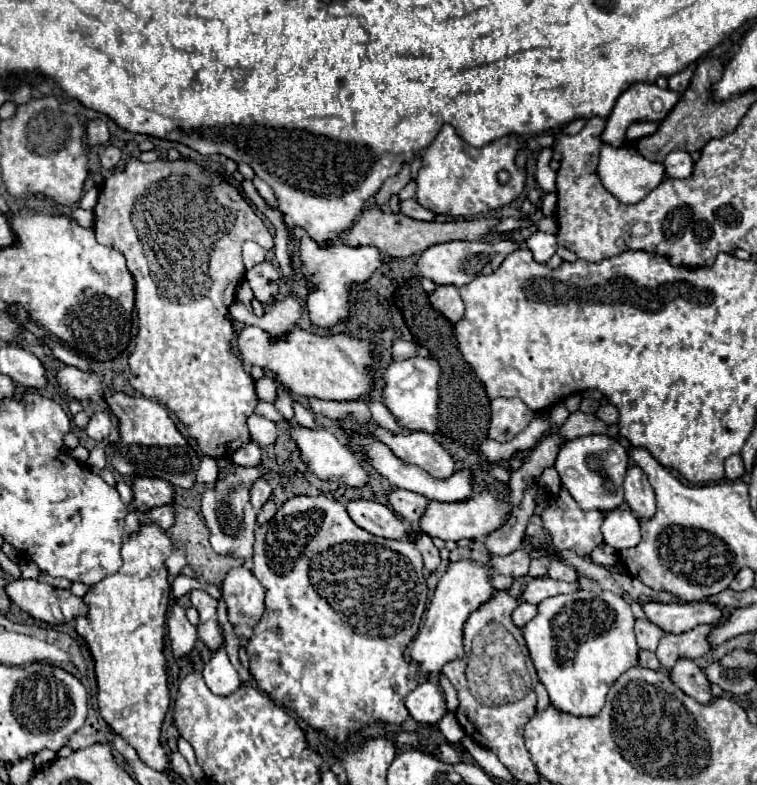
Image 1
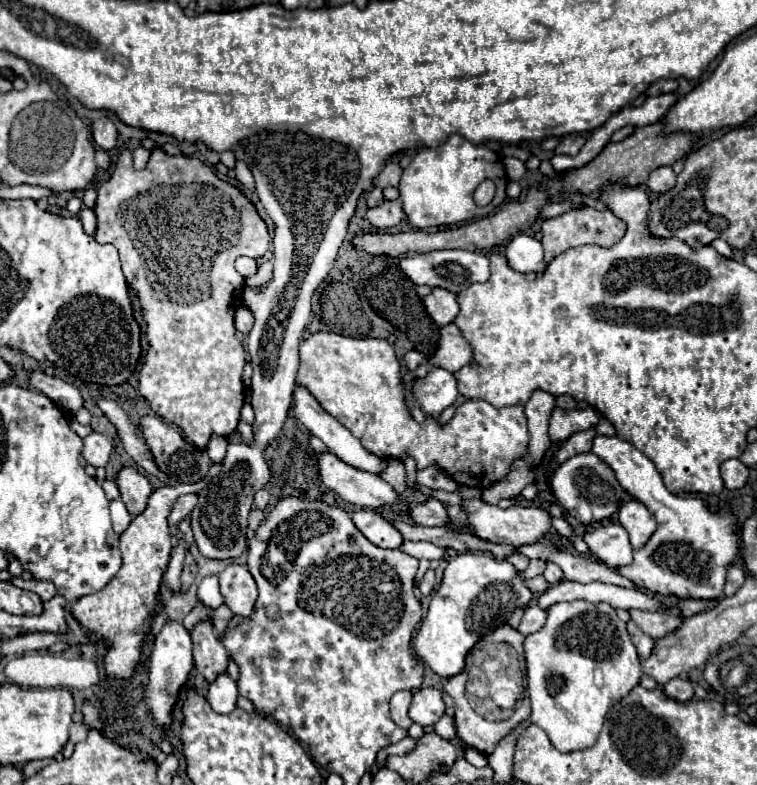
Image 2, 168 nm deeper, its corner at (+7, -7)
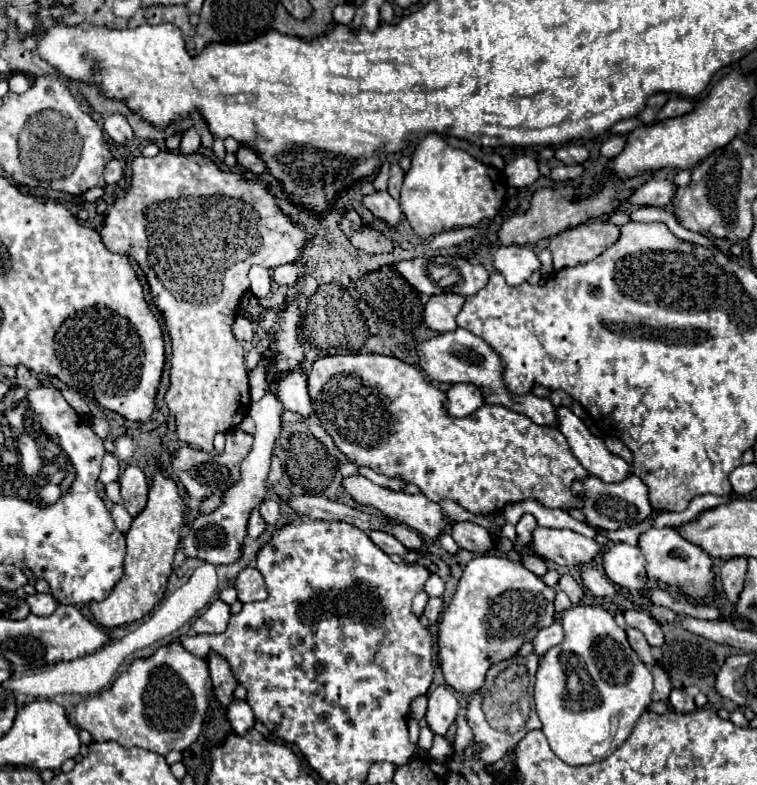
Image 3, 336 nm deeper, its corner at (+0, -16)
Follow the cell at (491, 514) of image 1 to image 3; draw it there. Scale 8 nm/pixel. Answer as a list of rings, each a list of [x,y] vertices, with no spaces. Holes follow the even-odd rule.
[[[541,526],[533,532],[533,548],[535,554],[545,560],[567,568],[587,564],[601,552],[601,544],[593,538],[585,538],[573,530],[551,530]]]

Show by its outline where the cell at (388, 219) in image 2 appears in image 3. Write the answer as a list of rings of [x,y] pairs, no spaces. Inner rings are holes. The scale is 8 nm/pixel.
[[[387,190],[383,192],[373,192],[371,196],[363,196],[363,204],[381,220],[385,220],[387,224],[391,226],[397,226],[399,224],[399,218],[401,218],[401,208],[399,208],[399,202],[393,200],[389,196]]]

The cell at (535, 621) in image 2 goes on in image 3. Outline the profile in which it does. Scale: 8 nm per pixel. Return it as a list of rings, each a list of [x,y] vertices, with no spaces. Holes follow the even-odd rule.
[[[555,620],[549,628],[543,628],[543,630],[535,636],[535,640],[533,640],[535,654],[541,658],[549,648],[561,644],[563,638],[565,638],[565,636],[563,636],[563,626],[561,626],[559,620]]]

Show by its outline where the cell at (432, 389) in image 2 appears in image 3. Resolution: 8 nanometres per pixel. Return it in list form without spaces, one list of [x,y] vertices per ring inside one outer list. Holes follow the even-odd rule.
[[[453,384],[447,392],[447,402],[445,402],[449,414],[457,416],[457,418],[471,416],[483,404],[485,404],[483,394],[473,384]]]

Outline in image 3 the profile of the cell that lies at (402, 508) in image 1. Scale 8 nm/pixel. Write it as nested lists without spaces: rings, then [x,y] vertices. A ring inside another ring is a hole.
[[[457,522],[457,524],[453,524],[451,536],[453,536],[453,540],[461,548],[465,548],[465,550],[477,554],[477,556],[487,554],[489,550],[495,548],[495,540],[489,534],[489,530],[485,530],[483,526],[471,524],[471,522]]]

